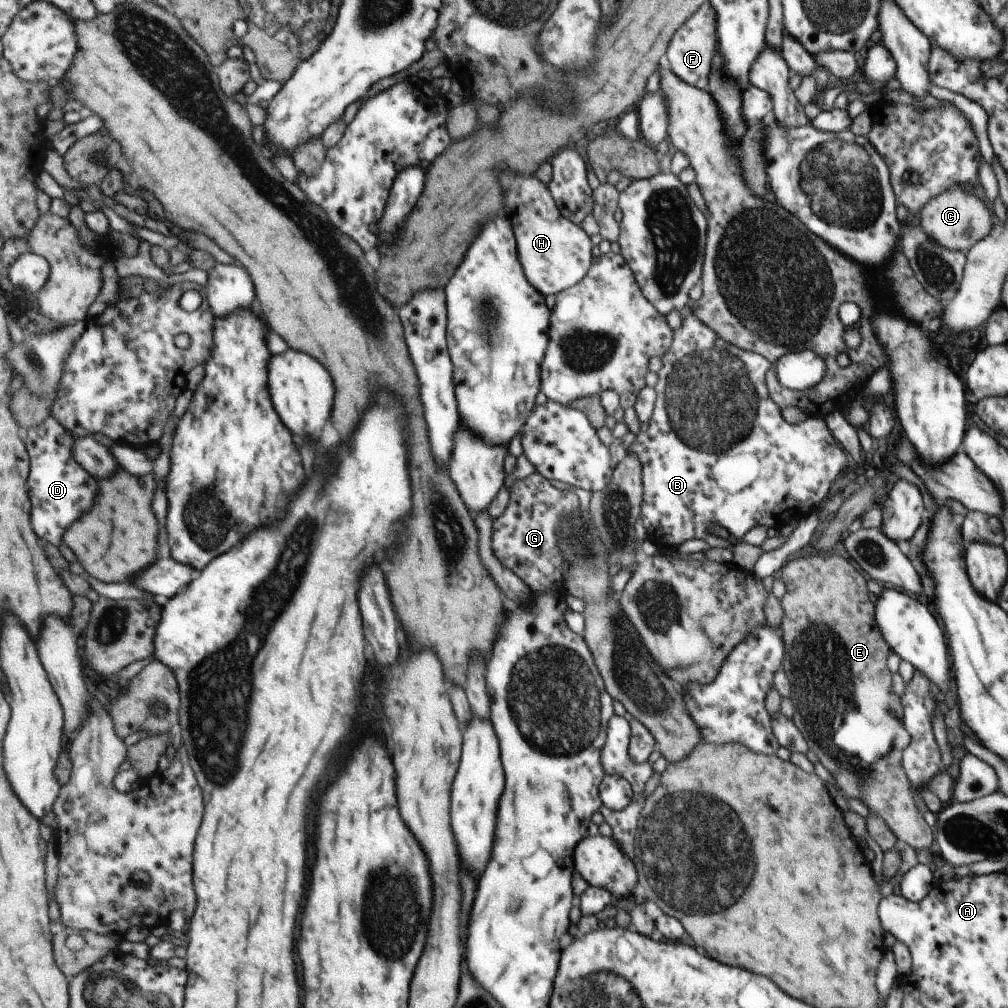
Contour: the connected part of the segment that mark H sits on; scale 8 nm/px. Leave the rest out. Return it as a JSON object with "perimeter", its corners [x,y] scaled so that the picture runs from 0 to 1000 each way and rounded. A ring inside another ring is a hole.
{"perimeter":[[[499,171],[495,175],[495,183],[497,183],[499,190],[503,190],[503,204],[509,204],[503,212],[503,216],[509,222],[515,260],[526,282],[542,295],[544,292],[551,293],[574,280],[582,270],[587,257],[587,243],[582,232],[574,223],[568,222],[557,212],[551,200],[549,200],[544,187],[539,183],[535,183],[531,177],[521,177],[519,179],[517,175],[509,175],[505,171]]]}

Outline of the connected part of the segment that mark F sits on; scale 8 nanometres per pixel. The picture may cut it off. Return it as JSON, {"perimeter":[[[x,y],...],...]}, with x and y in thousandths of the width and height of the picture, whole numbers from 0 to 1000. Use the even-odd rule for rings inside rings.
{"perimeter":[[[697,4],[697,8],[689,12],[689,20],[686,16],[686,20],[682,20],[678,28],[674,28],[674,36],[666,40],[666,48],[662,48],[662,56],[660,56],[662,58],[660,64],[682,83],[702,91],[709,54],[711,54],[711,14],[703,4]]]}

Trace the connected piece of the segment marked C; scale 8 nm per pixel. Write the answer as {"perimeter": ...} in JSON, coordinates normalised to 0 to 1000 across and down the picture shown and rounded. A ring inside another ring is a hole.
{"perimeter":[[[942,187],[920,200],[907,217],[920,237],[942,249],[958,252],[970,238],[977,237],[983,228],[983,210],[967,194],[959,192],[955,187]]]}

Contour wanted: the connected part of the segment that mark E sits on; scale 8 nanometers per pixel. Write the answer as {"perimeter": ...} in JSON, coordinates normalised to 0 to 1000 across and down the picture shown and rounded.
{"perimeter":[[[801,545],[784,553],[774,565],[774,575],[780,583],[774,593],[778,607],[774,627],[779,641],[775,664],[784,677],[783,693],[790,702],[785,714],[835,788],[853,794],[860,808],[874,812],[890,833],[908,844],[927,840],[926,823],[908,801],[906,782],[895,763],[895,744],[902,738],[903,727],[895,717],[895,696],[884,684],[885,669],[878,661],[884,645],[878,639],[870,613],[866,613],[868,591],[860,587],[856,571],[826,547],[816,550]]]}

